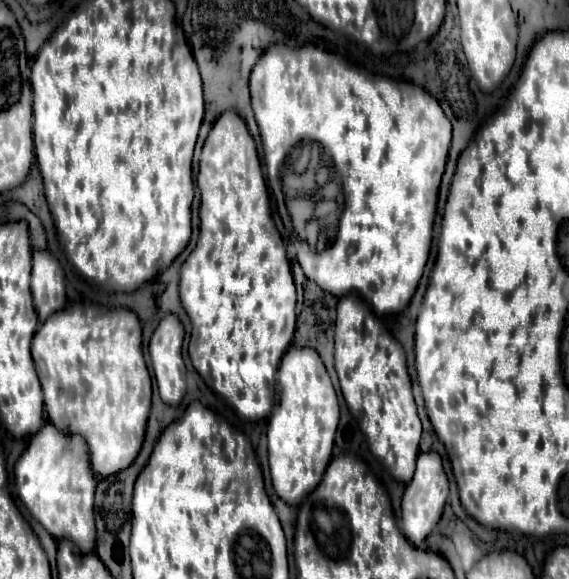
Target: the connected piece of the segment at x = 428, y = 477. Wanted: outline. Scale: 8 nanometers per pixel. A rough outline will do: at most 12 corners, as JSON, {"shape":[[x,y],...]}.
{"shape":[[420,452],[402,498],[402,532],[416,548],[442,516],[448,478]]}

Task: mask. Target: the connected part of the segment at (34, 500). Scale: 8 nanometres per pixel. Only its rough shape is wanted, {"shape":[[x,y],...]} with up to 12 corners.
{"shape":[[46,420],[18,458],[22,504],[54,538],[94,550],[82,436]]}

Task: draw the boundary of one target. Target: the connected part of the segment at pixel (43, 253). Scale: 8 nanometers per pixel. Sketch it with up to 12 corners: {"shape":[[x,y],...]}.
{"shape":[[34,250],[30,290],[40,322],[64,308],[64,270]]}

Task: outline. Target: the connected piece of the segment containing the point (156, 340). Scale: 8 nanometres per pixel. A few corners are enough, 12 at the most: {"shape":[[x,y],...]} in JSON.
{"shape":[[166,314],[150,340],[150,358],[166,404],[182,402],[184,326]]}

